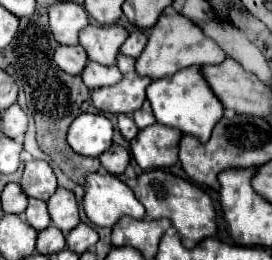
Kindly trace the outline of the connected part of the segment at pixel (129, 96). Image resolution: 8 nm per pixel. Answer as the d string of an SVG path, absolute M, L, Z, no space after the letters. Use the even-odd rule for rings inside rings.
M118 54L118 70L122 72L122 80L114 86L104 86L98 90L92 90L92 104L100 112L112 112L112 114L132 114L136 108L142 106L146 100L146 86L152 82L150 78L140 78L134 72L134 58Z

